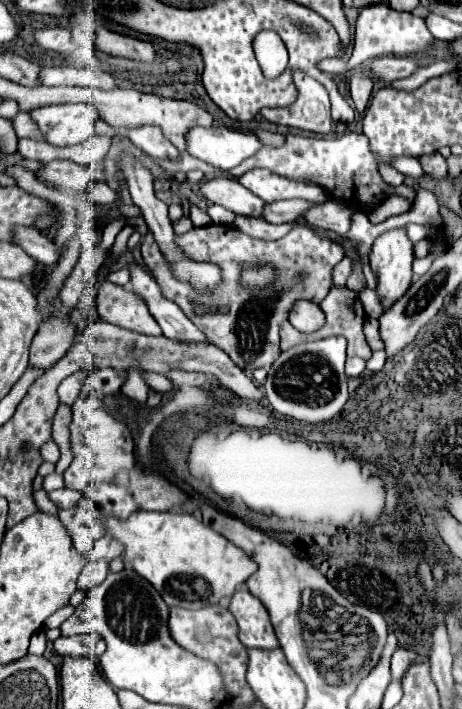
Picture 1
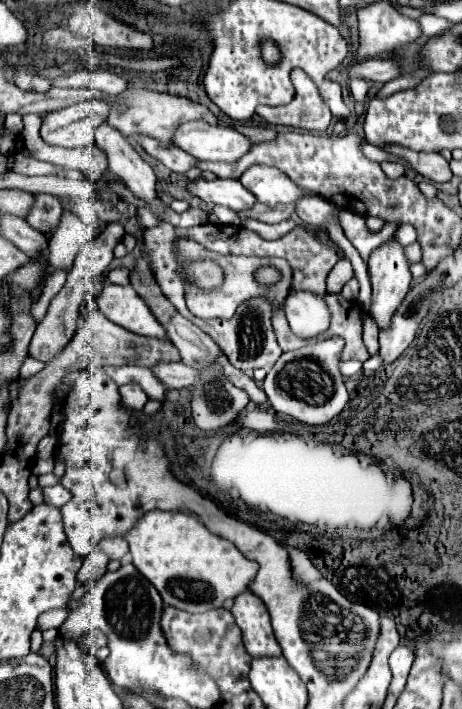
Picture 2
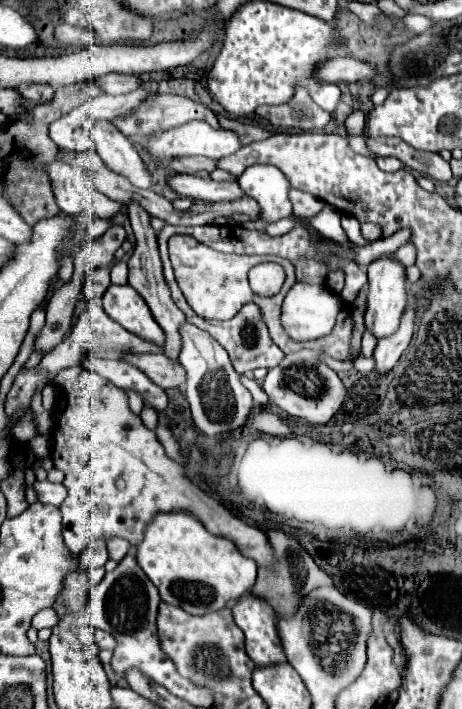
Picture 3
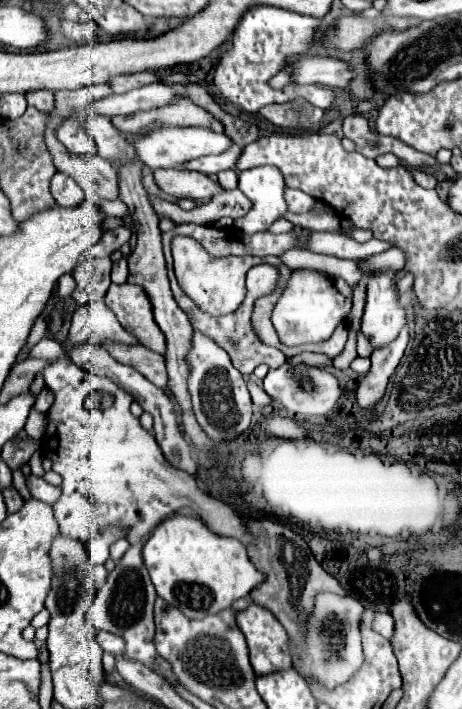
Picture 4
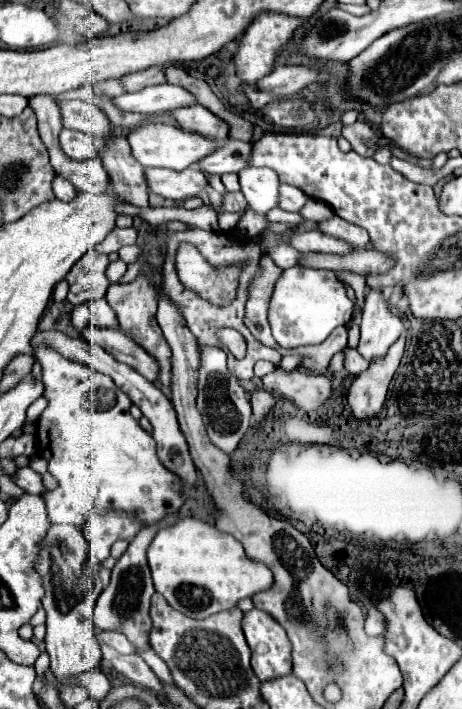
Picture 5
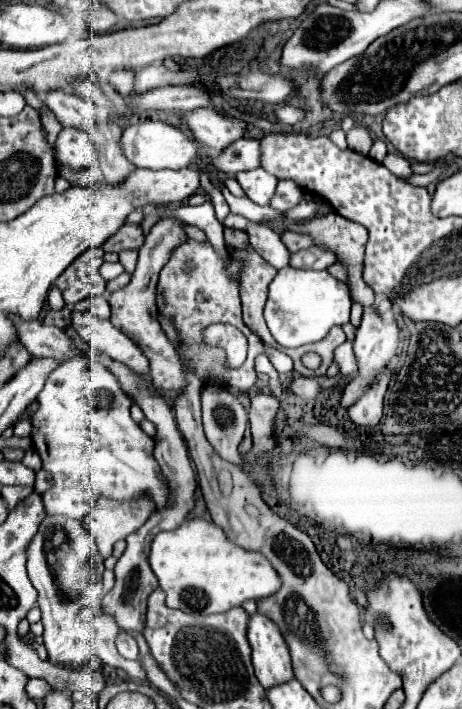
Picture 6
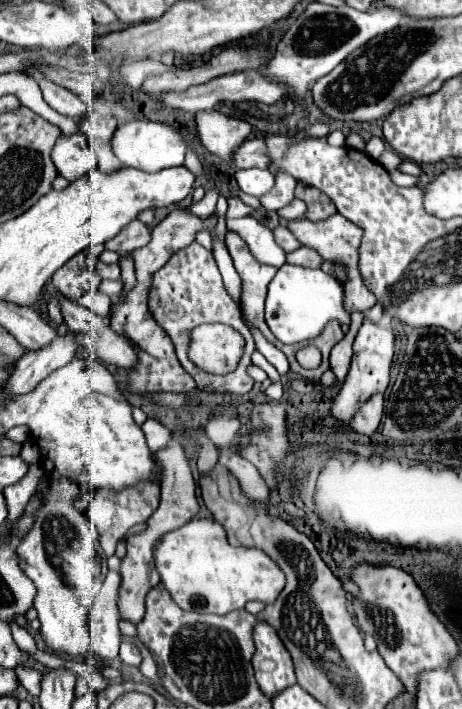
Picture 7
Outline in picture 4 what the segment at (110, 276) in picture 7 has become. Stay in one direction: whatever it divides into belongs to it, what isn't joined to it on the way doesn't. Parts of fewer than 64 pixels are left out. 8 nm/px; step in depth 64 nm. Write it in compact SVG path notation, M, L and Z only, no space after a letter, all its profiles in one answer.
M120 258L118 262L112 264L112 282L116 284L124 284L128 278L128 266L126 266L126 258Z

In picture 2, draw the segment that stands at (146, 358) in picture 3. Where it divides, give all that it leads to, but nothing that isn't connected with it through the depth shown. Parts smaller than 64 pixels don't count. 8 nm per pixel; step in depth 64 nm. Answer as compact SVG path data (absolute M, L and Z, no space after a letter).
M160 362L150 370L166 388L190 388L196 380L196 372L192 372L192 368L184 366L182 362Z

